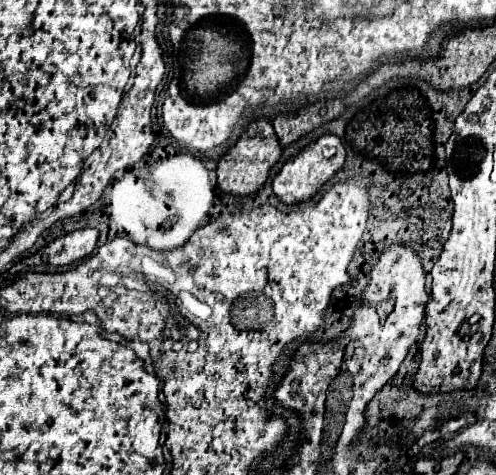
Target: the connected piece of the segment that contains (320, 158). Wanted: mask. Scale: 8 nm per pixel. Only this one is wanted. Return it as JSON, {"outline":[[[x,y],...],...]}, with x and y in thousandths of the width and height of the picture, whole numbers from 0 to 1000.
{"outline":[[[653,284],[565,356],[565,364],[556,368],[556,377],[548,385],[552,406],[577,432],[625,423],[649,398],[649,389],[657,389],[690,356],[694,335],[698,335],[698,314],[694,314],[690,297],[673,284]]]}

